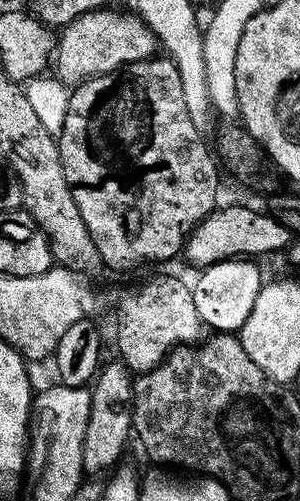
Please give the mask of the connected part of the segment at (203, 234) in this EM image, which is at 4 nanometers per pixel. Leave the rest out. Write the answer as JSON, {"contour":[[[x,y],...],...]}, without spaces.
{"contour":[[[246,205],[215,208],[186,238],[184,257],[199,267],[211,267],[230,258],[261,259],[270,249],[272,218],[266,211],[257,213]]]}

